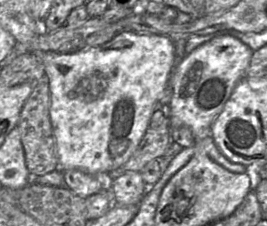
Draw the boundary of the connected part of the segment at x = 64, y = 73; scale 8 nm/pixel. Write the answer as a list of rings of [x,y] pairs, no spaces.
[[[123,31],[117,34],[109,42],[88,47],[74,53],[56,53],[53,51],[32,51],[39,55],[45,67],[45,75],[49,81],[50,89],[50,121],[56,142],[59,169],[80,169],[89,173],[111,173],[119,170],[137,149],[141,139],[149,128],[151,116],[159,97],[165,91],[172,76],[175,64],[175,45],[167,36],[155,34],[138,34],[134,31]]]

